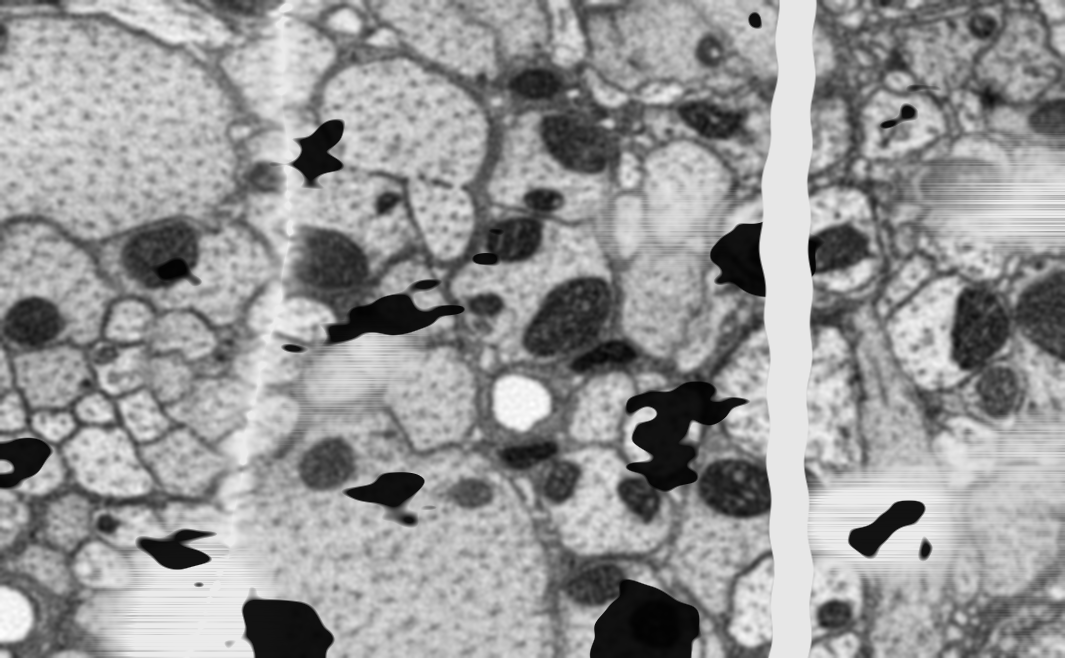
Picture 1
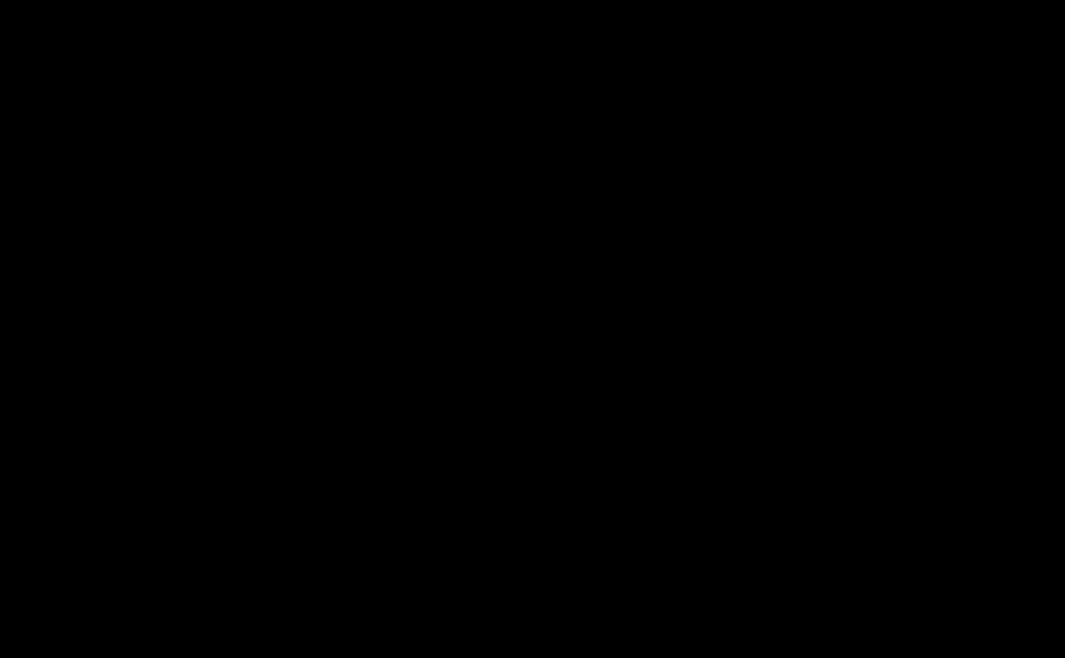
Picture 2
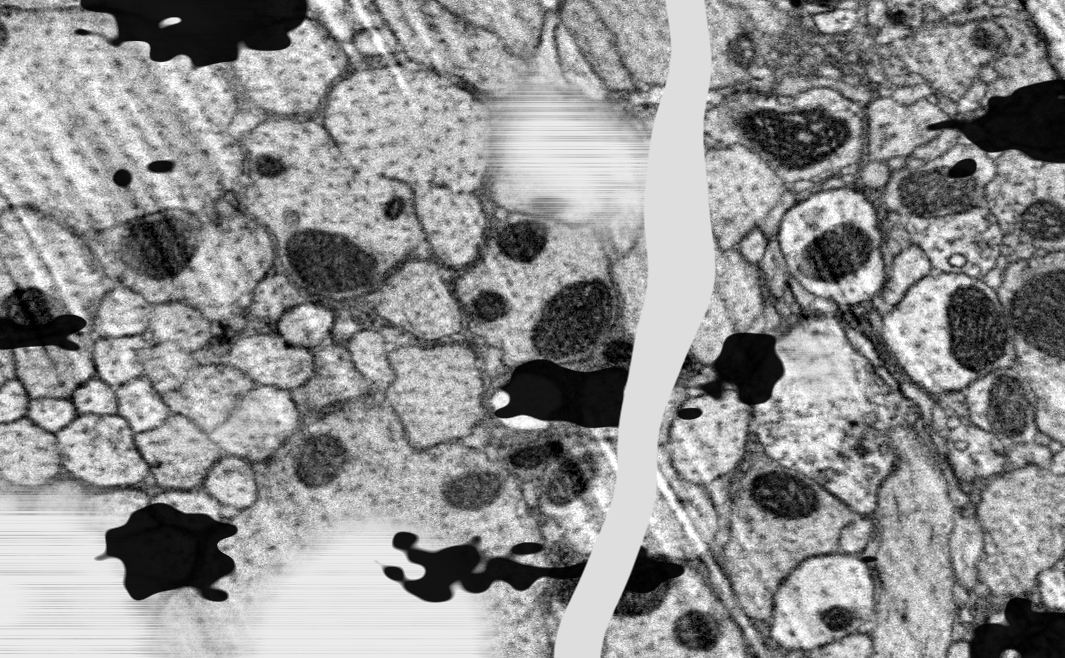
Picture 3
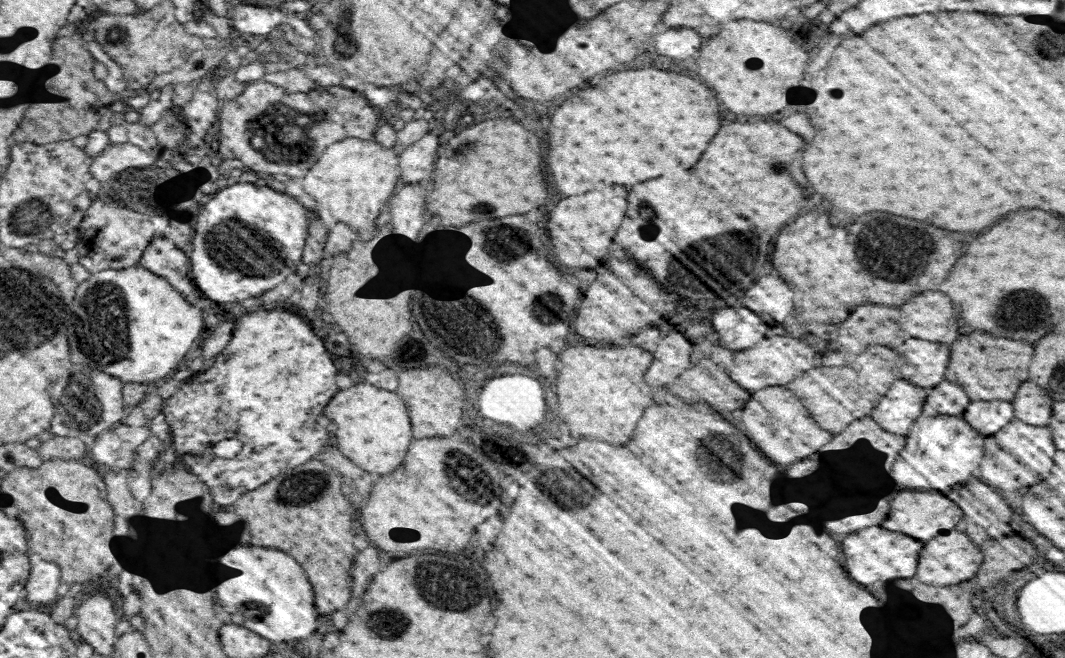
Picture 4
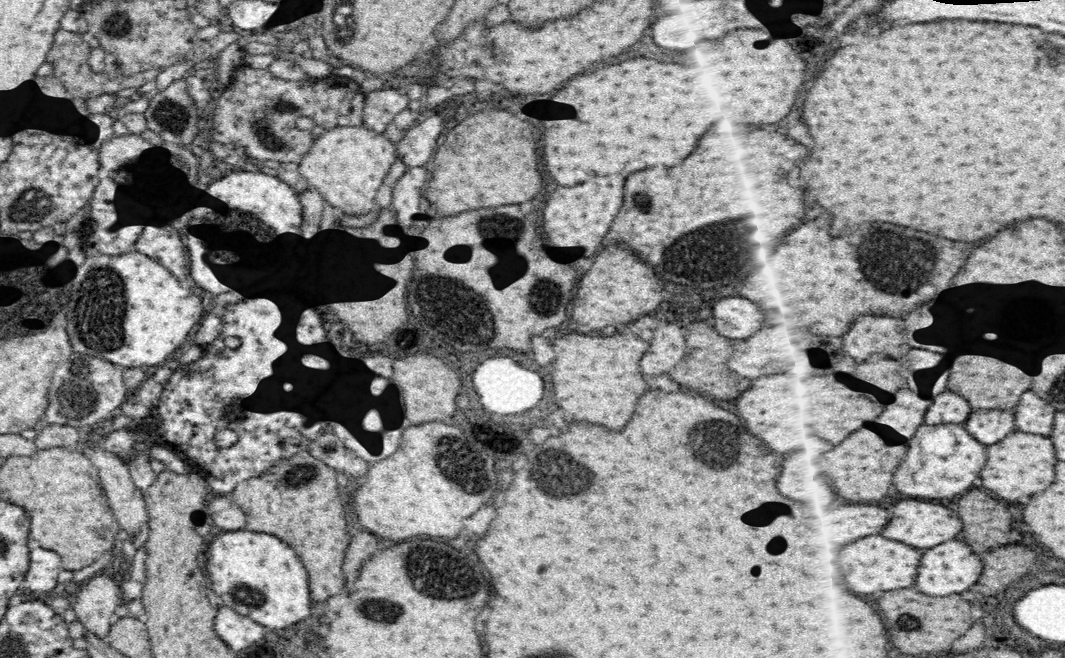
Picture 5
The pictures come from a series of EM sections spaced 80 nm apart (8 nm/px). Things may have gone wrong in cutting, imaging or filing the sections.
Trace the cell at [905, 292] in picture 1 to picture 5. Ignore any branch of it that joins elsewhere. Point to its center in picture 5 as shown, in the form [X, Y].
[158, 240]

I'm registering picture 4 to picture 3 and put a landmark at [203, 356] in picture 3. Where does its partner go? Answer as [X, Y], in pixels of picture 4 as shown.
[841, 359]

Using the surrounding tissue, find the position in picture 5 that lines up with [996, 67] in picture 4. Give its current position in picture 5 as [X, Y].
[999, 77]

